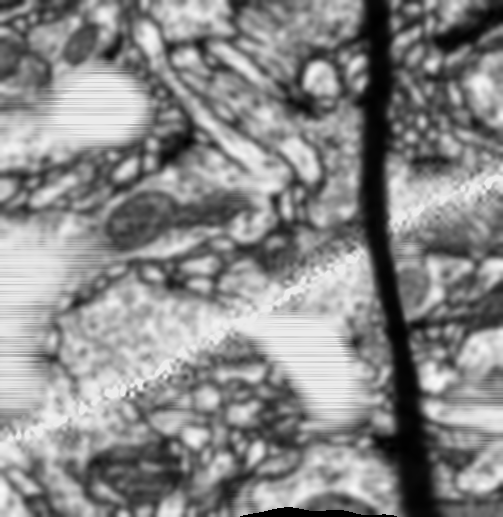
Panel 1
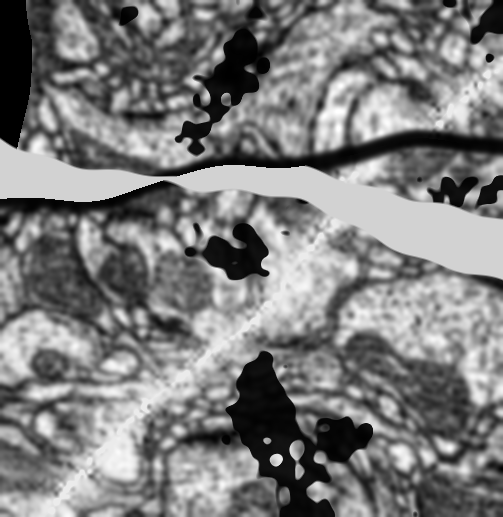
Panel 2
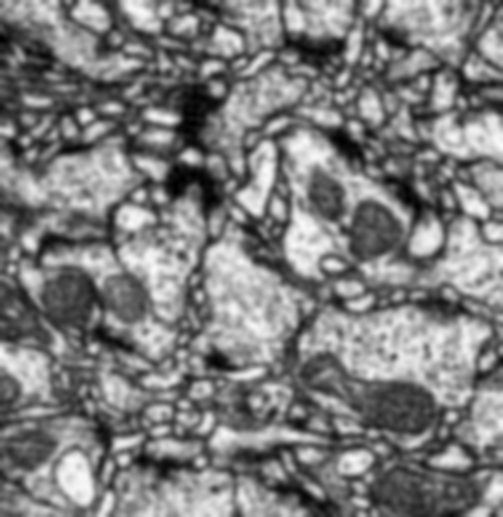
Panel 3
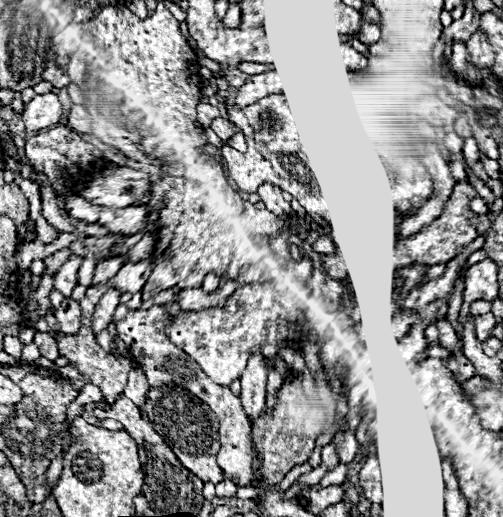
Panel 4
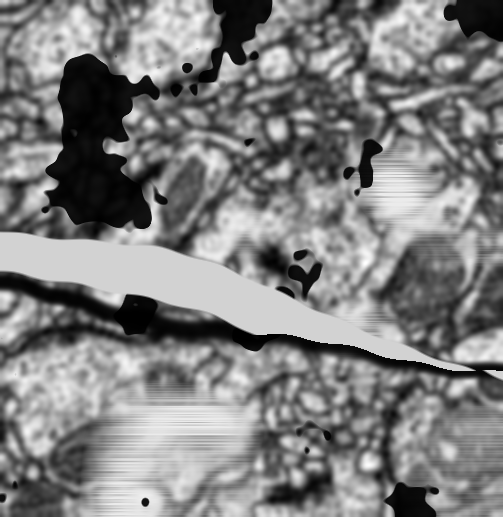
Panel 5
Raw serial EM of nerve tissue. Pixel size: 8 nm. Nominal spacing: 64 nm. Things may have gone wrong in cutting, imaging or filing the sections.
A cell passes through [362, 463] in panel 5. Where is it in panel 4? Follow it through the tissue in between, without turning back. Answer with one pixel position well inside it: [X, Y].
[12, 345]

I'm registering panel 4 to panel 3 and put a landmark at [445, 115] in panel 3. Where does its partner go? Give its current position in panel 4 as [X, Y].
[435, 37]

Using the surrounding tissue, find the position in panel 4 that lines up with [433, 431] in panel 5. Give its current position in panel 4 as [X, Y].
[41, 404]

